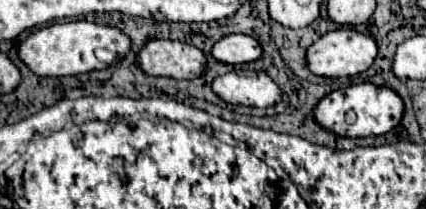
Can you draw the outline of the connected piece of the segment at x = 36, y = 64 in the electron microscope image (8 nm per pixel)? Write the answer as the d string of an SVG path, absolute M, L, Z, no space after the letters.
M87 20L49 24L29 34L19 44L17 54L29 66L29 70L37 76L71 76L71 74L83 74L89 70L101 70L101 68L107 68L107 64L103 66L103 62L95 58L93 54L95 48L107 48L119 56L125 56L129 50L129 38L121 30L113 28L113 32L105 32L105 28L111 28L111 26L101 26Z

